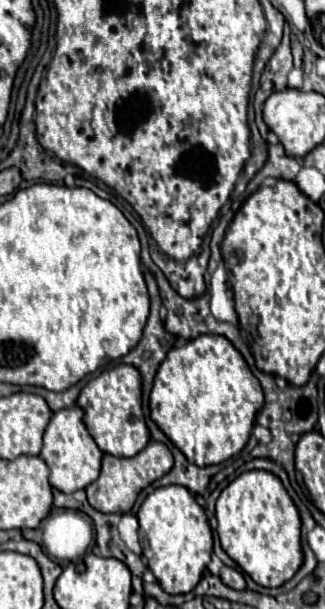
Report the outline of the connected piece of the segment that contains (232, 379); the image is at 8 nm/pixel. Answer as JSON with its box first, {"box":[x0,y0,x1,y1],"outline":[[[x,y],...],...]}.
{"box":[150,334,264,466],"outline":[[[202,334],[196,340],[190,340],[186,346],[172,348],[166,354],[150,394],[150,416],[190,462],[196,466],[208,466],[228,460],[246,446],[256,422],[258,406],[262,406],[262,398],[264,394],[258,378],[250,372],[246,360],[232,346],[232,342],[224,336]]]}

